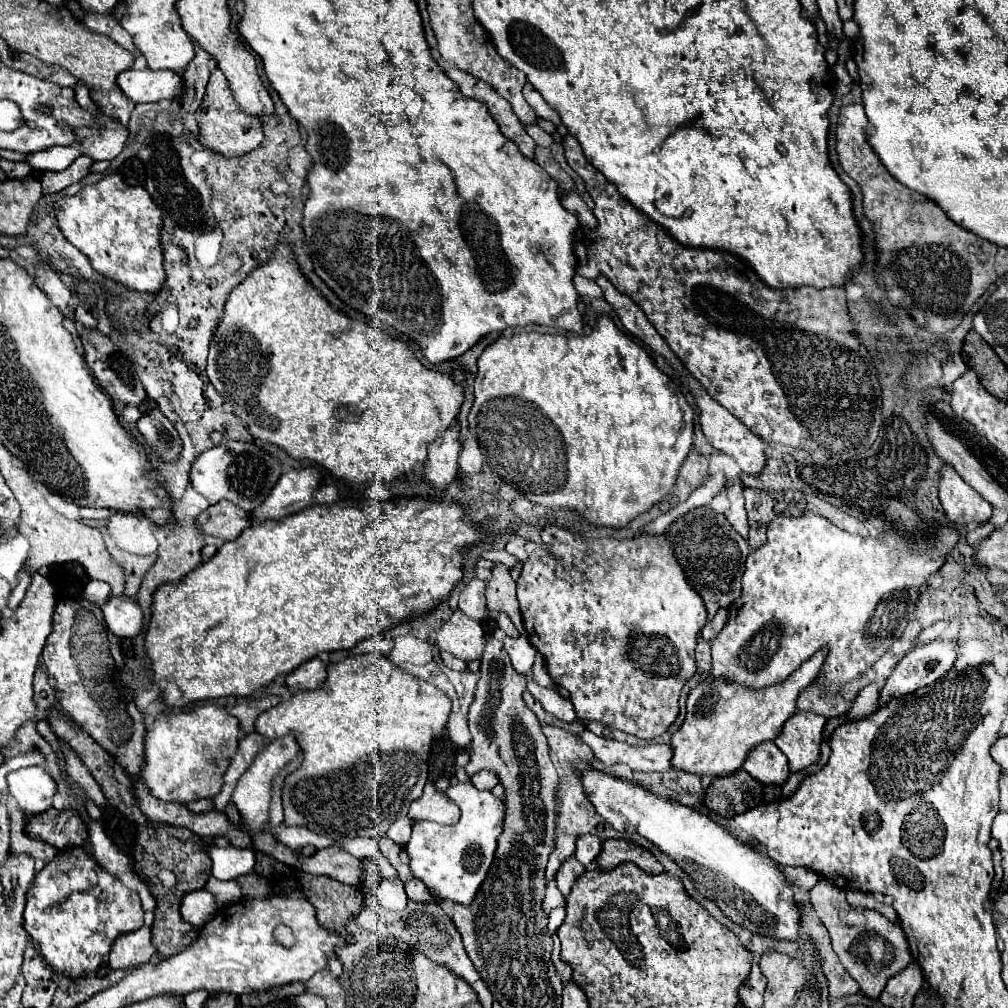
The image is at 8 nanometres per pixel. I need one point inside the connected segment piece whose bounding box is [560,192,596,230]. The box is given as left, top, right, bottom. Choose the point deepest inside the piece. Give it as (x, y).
(572, 202)

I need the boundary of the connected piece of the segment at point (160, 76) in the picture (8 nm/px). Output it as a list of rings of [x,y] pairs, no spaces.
[[[144,68],[144,70],[124,70],[122,74],[118,74],[116,84],[124,92],[124,96],[130,98],[134,104],[158,102],[162,98],[172,100],[182,92],[182,76],[178,76],[174,72],[168,72],[168,70],[158,70],[158,72],[148,70],[148,68]]]

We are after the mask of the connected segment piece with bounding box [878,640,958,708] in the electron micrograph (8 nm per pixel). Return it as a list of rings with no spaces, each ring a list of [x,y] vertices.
[[[936,640],[936,642],[924,644],[924,646],[912,648],[912,650],[900,660],[900,664],[894,668],[894,672],[892,672],[890,678],[886,680],[884,688],[880,690],[878,706],[882,708],[882,706],[886,706],[886,702],[894,700],[894,698],[912,694],[914,690],[920,690],[922,686],[930,686],[930,684],[938,682],[938,678],[942,678],[942,676],[952,668],[956,656],[958,656],[958,644],[956,644],[956,640]]]

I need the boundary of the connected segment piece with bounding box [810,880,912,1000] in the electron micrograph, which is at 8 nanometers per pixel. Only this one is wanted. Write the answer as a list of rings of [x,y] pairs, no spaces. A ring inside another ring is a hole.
[[[820,880],[810,890],[810,902],[812,902],[818,918],[828,928],[834,952],[838,954],[846,972],[860,984],[860,992],[866,998],[878,1000],[888,978],[898,974],[912,962],[912,956],[908,950],[908,940],[906,940],[906,934],[902,932],[902,928],[894,922],[888,922],[876,910],[850,906],[846,902],[846,894],[842,890],[838,890],[836,886],[832,886],[828,880]]]

